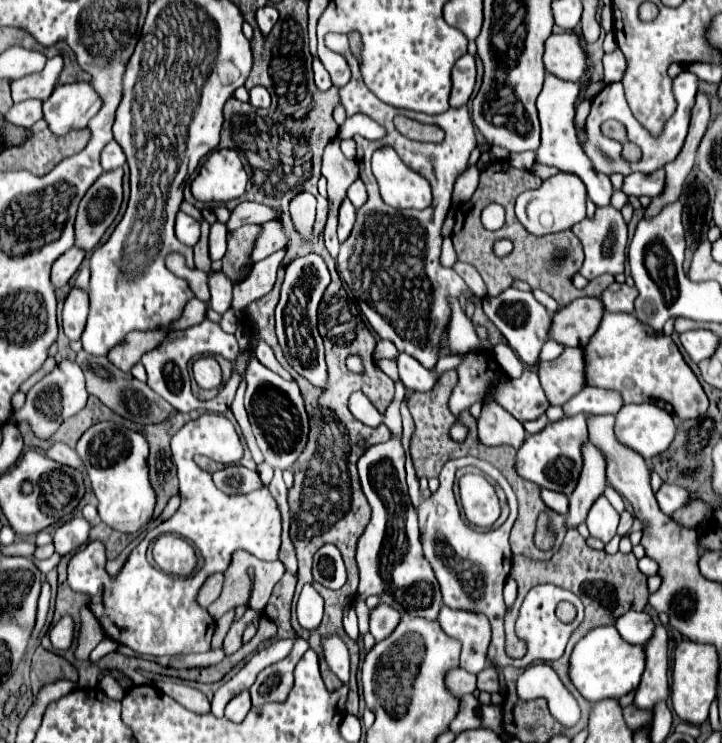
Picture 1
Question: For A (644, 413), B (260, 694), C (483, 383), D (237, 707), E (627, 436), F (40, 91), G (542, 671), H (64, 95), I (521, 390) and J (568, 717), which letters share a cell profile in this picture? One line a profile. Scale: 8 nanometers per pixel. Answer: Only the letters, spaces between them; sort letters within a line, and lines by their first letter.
A E
B
C I
D
F
G J
H

